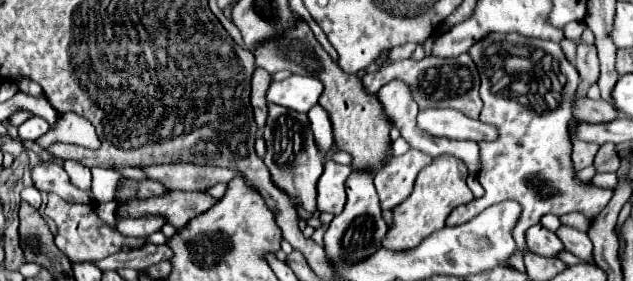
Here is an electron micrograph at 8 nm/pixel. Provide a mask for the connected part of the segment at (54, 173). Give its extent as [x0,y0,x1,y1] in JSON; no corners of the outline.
[31,163,97,205]

